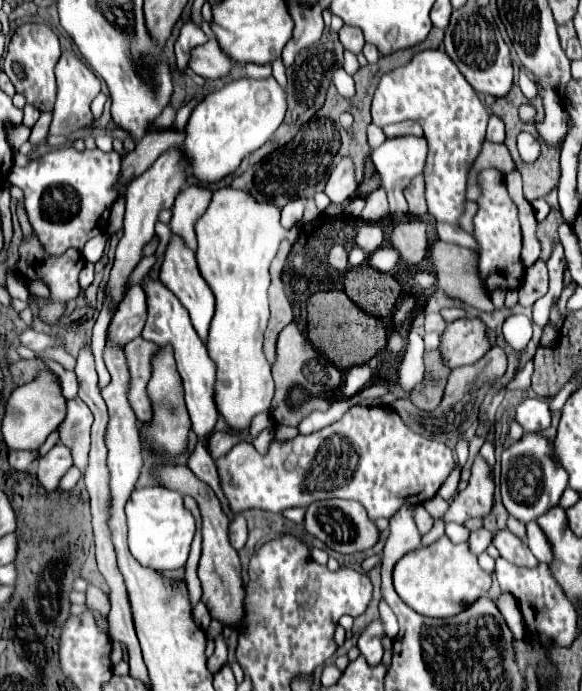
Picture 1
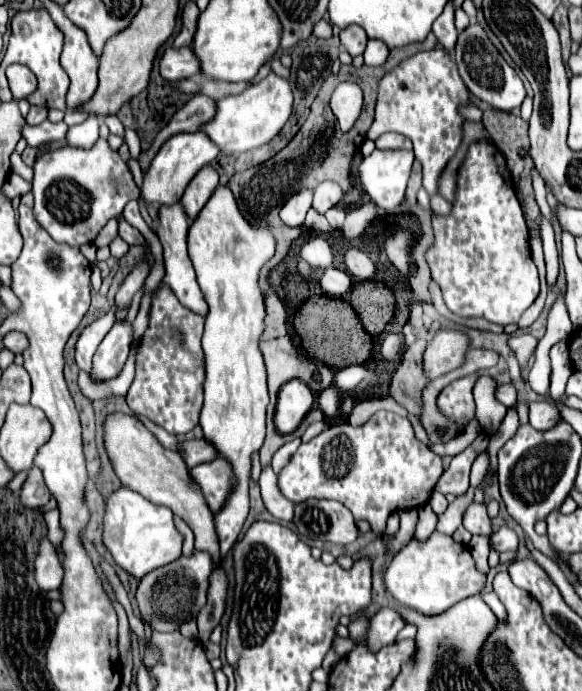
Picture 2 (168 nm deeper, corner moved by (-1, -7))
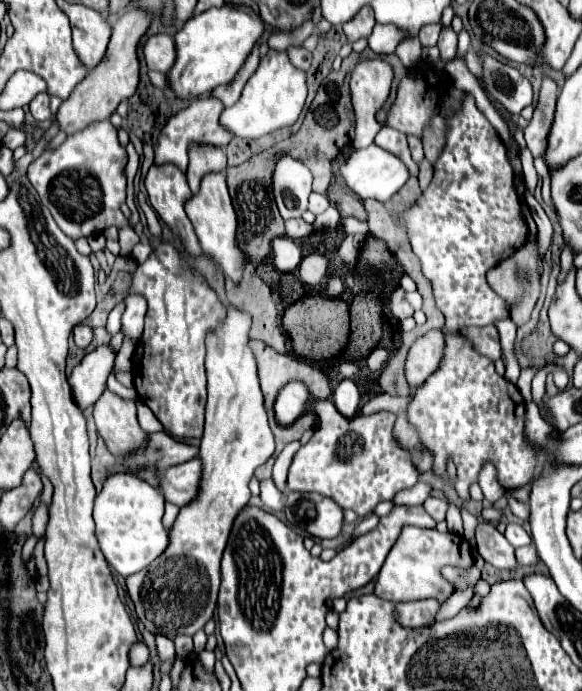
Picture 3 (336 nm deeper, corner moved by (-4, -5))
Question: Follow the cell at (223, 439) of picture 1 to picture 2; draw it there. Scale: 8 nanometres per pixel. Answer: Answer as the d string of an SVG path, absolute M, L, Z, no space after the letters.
M192 439L192 441L180 441L178 443L178 449L180 449L180 457L184 459L184 463L188 467L194 467L198 463L206 463L206 461L212 461L218 457L216 449L210 447L208 441L204 439Z

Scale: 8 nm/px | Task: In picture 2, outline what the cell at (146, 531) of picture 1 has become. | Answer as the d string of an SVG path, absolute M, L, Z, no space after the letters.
M126 487L108 495L102 525L102 543L112 553L116 565L136 579L156 567L176 561L182 555L182 535L174 527L174 513Z

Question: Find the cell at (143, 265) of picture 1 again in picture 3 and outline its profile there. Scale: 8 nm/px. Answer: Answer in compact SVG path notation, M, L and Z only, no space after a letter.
M77 325L73 329L73 339L79 349L87 349L89 343L93 341L93 329L89 325Z

